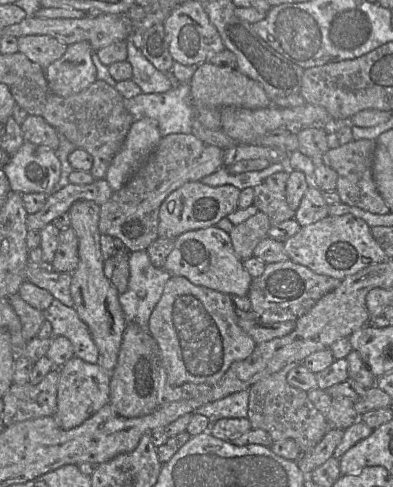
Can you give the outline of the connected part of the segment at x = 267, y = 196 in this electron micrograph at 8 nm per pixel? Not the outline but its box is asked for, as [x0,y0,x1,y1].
[253,170,295,225]

